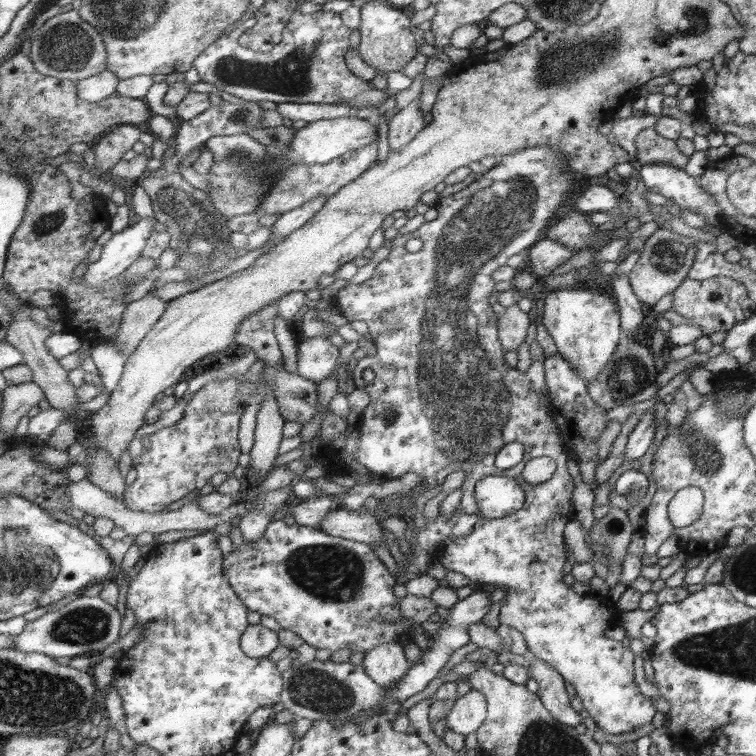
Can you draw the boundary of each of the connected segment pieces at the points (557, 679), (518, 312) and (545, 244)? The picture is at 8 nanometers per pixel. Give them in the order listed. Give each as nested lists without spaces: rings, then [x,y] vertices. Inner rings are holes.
[[[530,650],[526,658],[530,661],[528,674],[537,680],[539,689],[535,692],[543,701],[555,719],[565,726],[576,727],[583,722],[584,714],[576,712],[570,706],[570,696],[564,688],[564,677],[559,676],[556,670],[550,668],[546,663],[536,659]]]
[[[514,304],[501,309],[499,341],[503,345],[503,350],[517,350],[525,342],[530,324],[530,316],[518,305]]]
[[[540,239],[530,249],[530,268],[537,277],[548,277],[555,268],[568,261],[575,252],[564,246],[563,243],[552,239]]]

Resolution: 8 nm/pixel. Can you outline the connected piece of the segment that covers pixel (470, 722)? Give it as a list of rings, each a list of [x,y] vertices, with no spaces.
[[[472,689],[461,698],[456,698],[454,706],[445,716],[445,726],[466,737],[472,732],[477,732],[486,715],[485,696],[480,691]]]

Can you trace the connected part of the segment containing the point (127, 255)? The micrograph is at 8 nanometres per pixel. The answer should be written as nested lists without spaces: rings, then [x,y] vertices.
[[[154,216],[141,218],[134,225],[114,233],[103,245],[99,260],[86,267],[84,284],[93,288],[101,282],[121,275],[138,256],[141,256],[156,223]]]

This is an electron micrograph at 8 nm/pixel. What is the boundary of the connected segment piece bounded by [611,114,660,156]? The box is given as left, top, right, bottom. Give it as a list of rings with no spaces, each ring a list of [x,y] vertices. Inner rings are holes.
[[[631,116],[630,118],[616,118],[613,121],[611,133],[615,136],[616,146],[622,147],[628,151],[628,154],[634,156],[637,152],[634,144],[635,138],[639,132],[646,128],[653,128],[658,121],[659,116]]]

